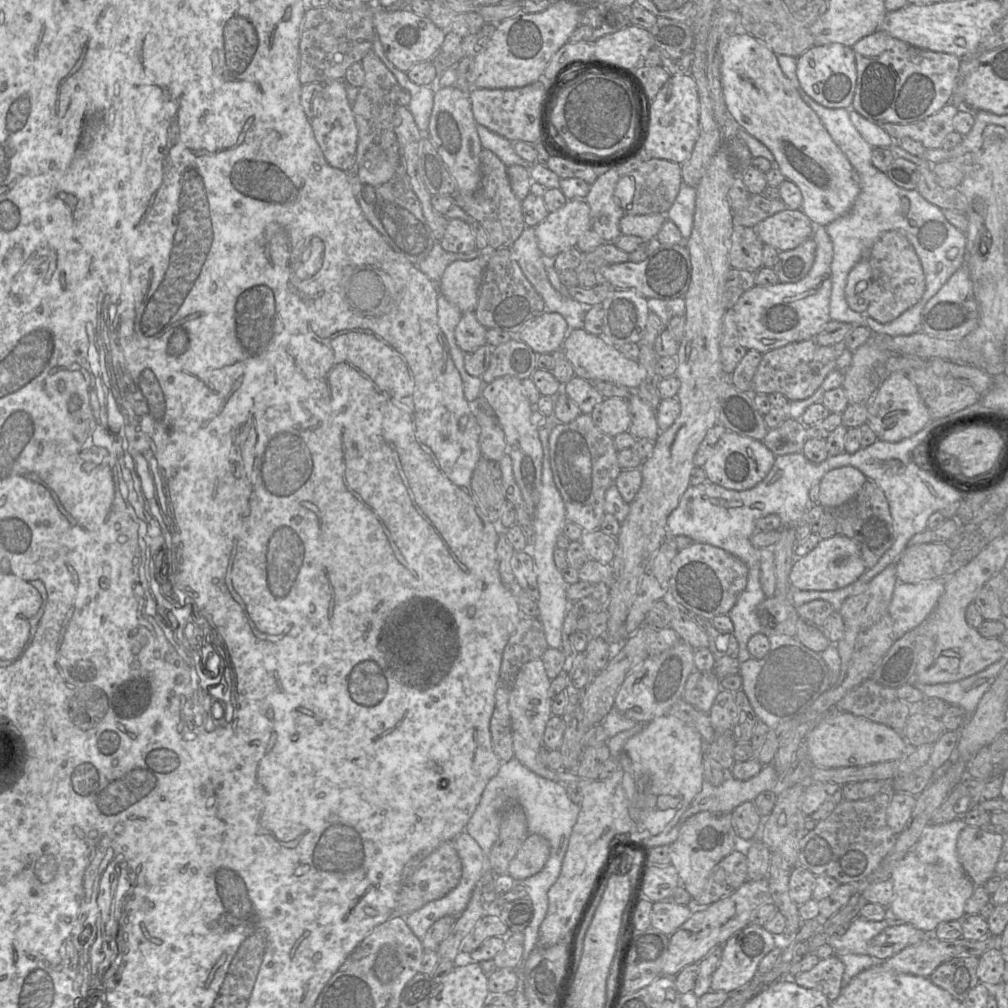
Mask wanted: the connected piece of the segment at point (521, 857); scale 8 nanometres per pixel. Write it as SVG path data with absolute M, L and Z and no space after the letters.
M529 834L510 861L508 875L515 881L523 881L539 873L550 856L548 840L538 834Z

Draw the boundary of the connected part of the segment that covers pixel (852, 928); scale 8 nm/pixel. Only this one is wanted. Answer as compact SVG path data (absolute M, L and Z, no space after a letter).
M888 915L885 919L879 922L869 921L858 916L851 921L849 928L844 935L831 936L827 939L827 944L829 944L837 954L867 955L869 942L885 928L895 925L898 925L898 920L891 915Z

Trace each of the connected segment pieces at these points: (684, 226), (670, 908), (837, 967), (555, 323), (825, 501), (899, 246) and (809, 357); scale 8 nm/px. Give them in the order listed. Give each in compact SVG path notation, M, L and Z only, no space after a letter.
M682 182L675 201L665 214L667 219L677 226L684 241L691 235L695 200L696 188L688 186Z
M664 901L654 902L651 911L651 926L667 936L672 935L694 911L694 902L678 905Z
M835 955L821 959L809 971L790 977L799 986L822 992L830 1002L838 998L842 990L843 962Z
M545 311L529 320L514 337L536 354L553 354L562 348L568 333L569 326L561 314Z
M855 467L832 469L819 482L818 503L824 508L842 505L852 499L866 481L866 476Z
M895 230L881 234L868 251L867 258L871 268L871 293L866 314L880 323L891 322L924 294L926 283L920 259L907 237Z
M814 339L793 342L762 355L761 362L751 382L754 394L782 393L790 402L812 396L826 376L836 369L839 347L821 346Z

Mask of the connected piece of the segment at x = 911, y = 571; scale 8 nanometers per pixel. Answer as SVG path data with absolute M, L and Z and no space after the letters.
M946 543L907 547L895 562L898 582L914 584L944 576L944 569L953 553Z

